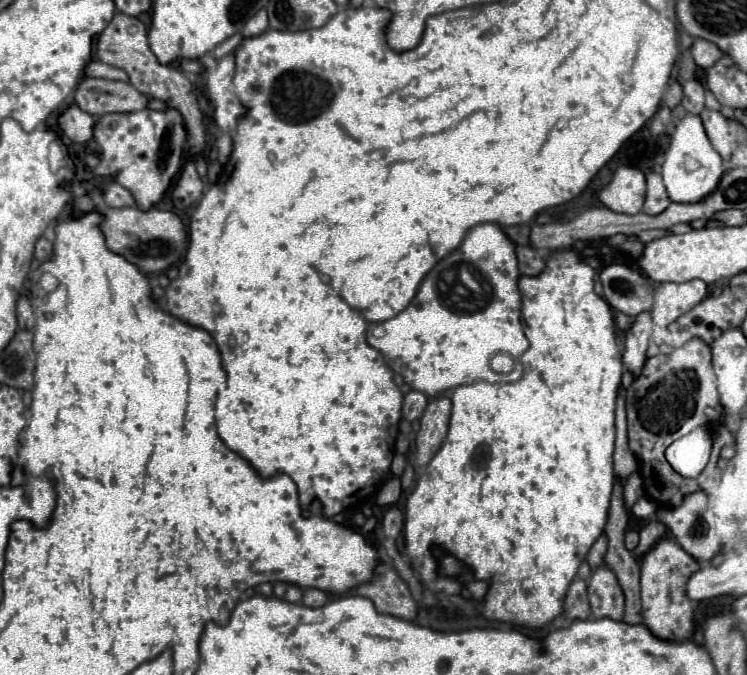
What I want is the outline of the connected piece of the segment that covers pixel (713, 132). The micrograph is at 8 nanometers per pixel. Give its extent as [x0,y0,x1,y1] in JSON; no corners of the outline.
[700,109,730,159]

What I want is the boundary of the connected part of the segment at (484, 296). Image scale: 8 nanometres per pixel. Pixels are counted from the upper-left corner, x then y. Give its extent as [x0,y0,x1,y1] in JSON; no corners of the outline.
[366,223,528,397]

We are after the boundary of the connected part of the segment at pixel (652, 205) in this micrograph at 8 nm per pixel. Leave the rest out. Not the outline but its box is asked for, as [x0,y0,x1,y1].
[642,171,670,215]

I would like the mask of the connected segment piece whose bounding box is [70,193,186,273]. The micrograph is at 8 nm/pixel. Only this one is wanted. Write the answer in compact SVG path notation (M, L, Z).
M82 193L72 199L70 217L80 217L80 215L86 215L92 211L102 215L100 229L106 237L106 247L112 253L124 257L128 263L136 265L140 271L158 273L158 271L164 271L170 265L180 261L184 247L186 247L186 233L184 233L184 225L178 215L174 215L170 211L156 209L156 207L152 207L150 211L140 211L136 207L112 209L112 207L98 205L88 193Z

